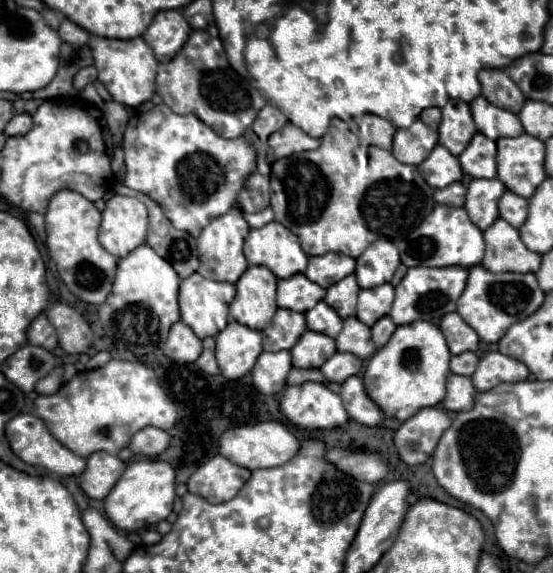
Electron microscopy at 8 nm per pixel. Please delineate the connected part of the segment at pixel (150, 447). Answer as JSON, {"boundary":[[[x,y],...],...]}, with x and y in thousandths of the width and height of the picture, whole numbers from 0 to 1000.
{"boundary":[[[260,745],[253,749],[239,770],[235,770],[235,784],[246,791],[246,794],[260,794],[260,798],[278,798],[278,794],[289,794],[300,780],[304,780],[304,756],[297,749],[286,749],[286,745]]]}

